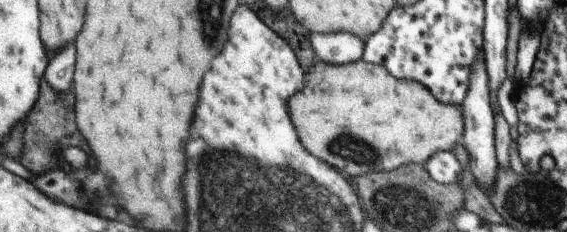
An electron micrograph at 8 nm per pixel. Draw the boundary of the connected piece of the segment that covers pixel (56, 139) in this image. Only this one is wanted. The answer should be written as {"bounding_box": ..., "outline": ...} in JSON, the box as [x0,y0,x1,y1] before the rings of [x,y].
{"bounding_box":[18,79,85,174],"outline":[[[47,79],[43,81],[42,95],[38,99],[33,112],[23,121],[24,133],[22,152],[18,157],[19,163],[33,174],[42,174],[49,168],[56,166],[58,162],[54,157],[54,149],[57,146],[75,145],[85,147],[85,139],[77,127],[75,121],[75,93],[59,93],[53,87],[49,87]]]}

